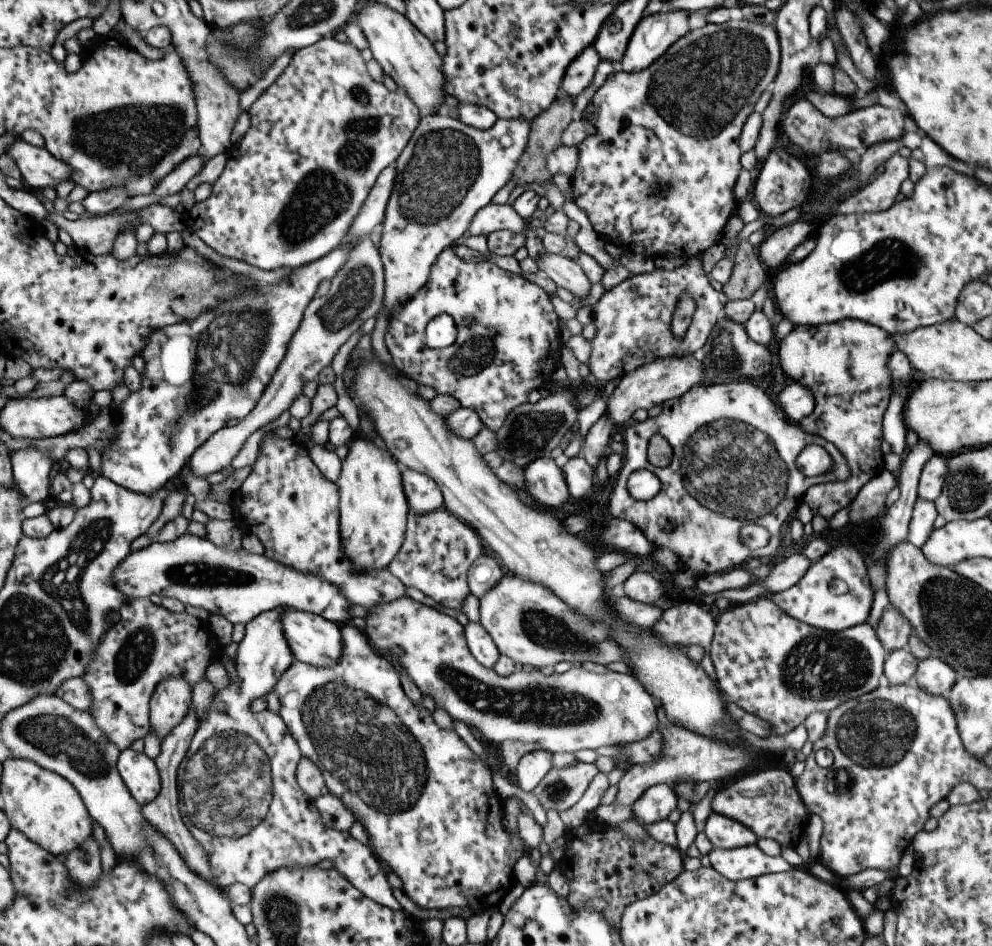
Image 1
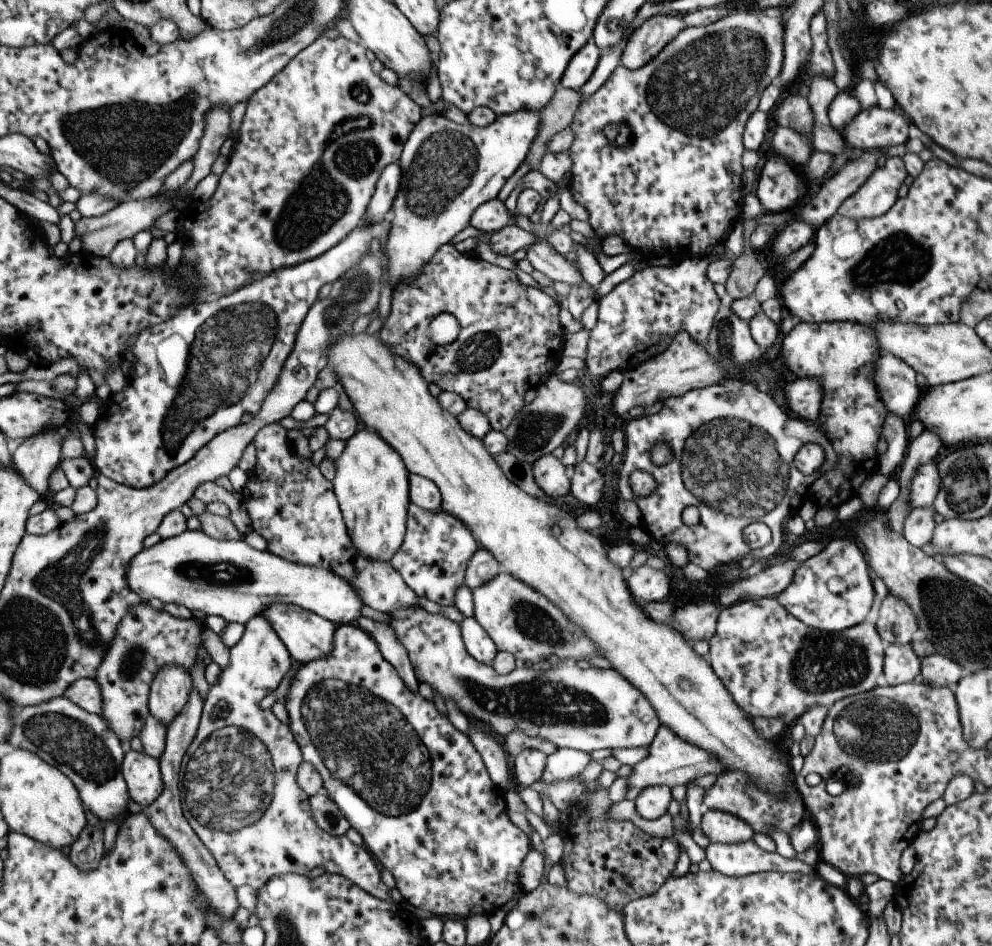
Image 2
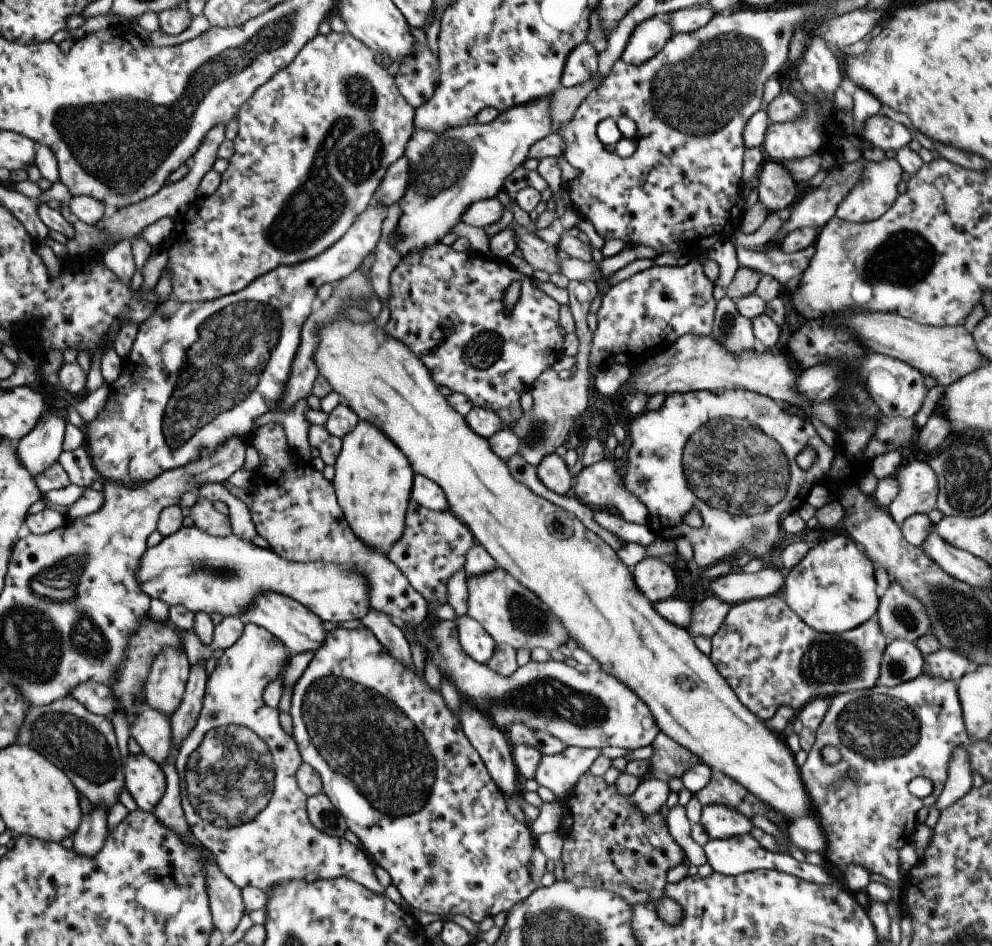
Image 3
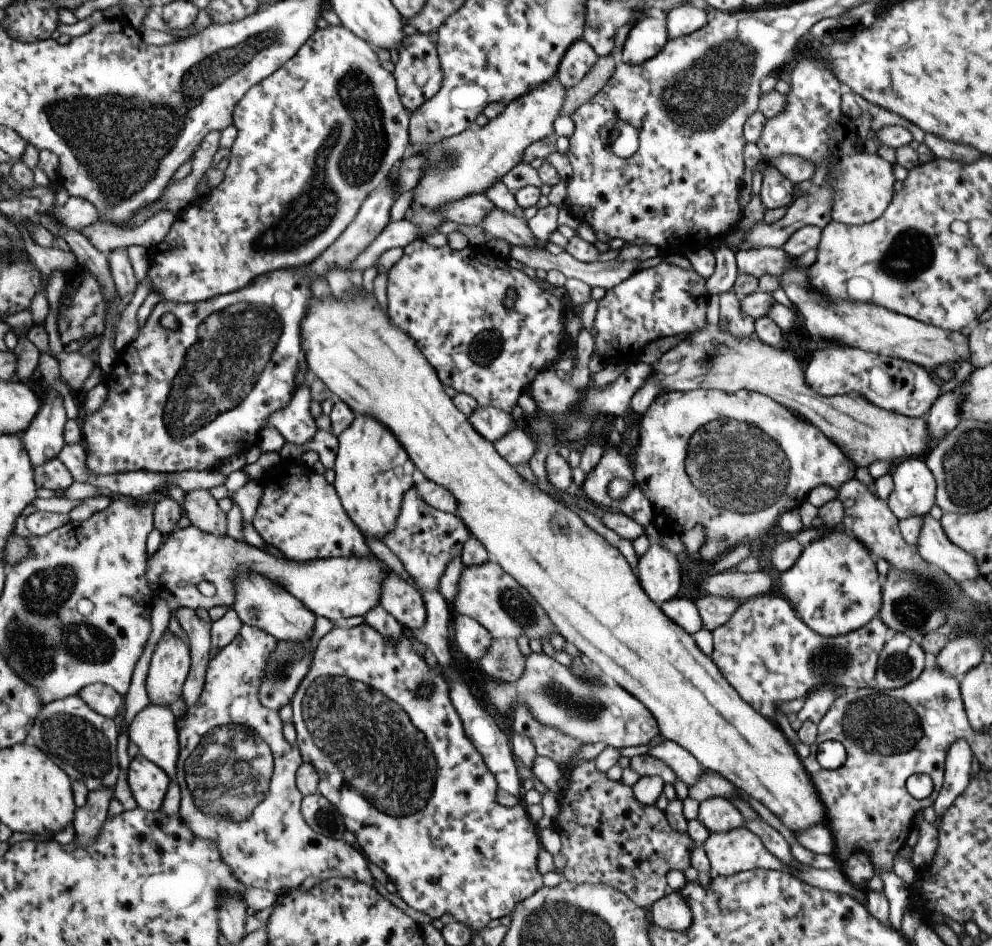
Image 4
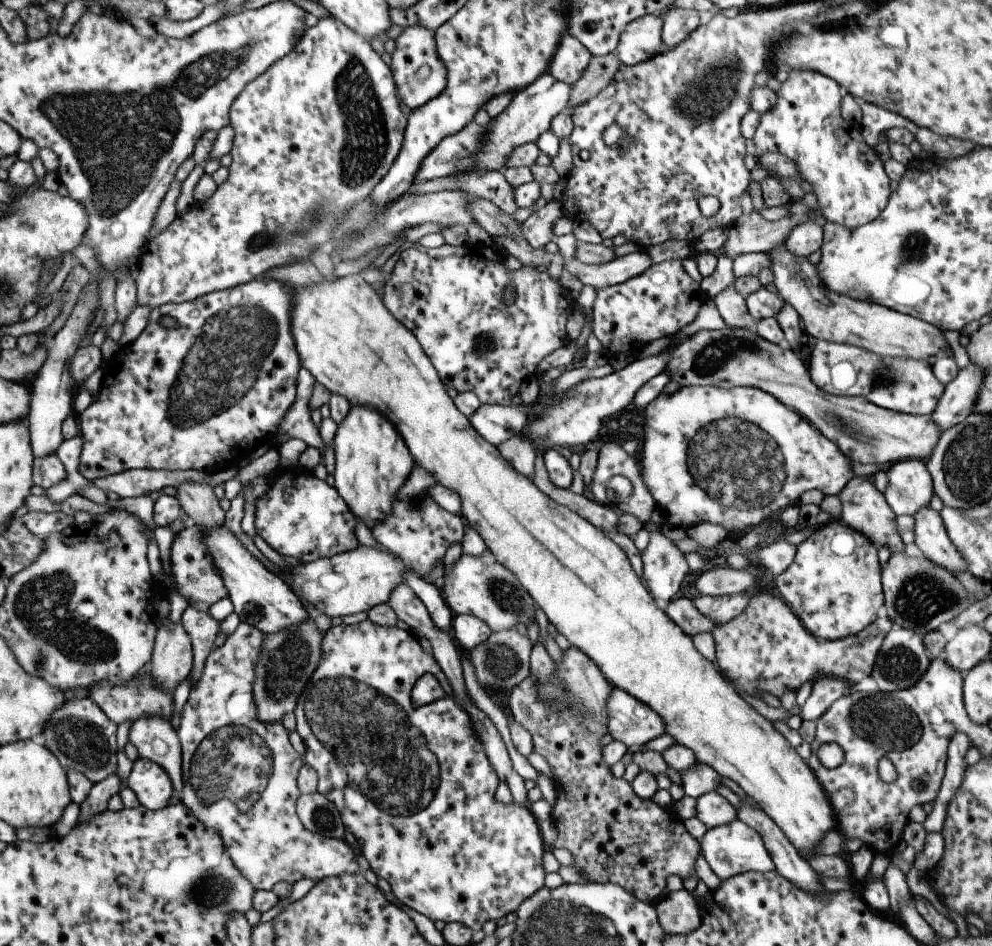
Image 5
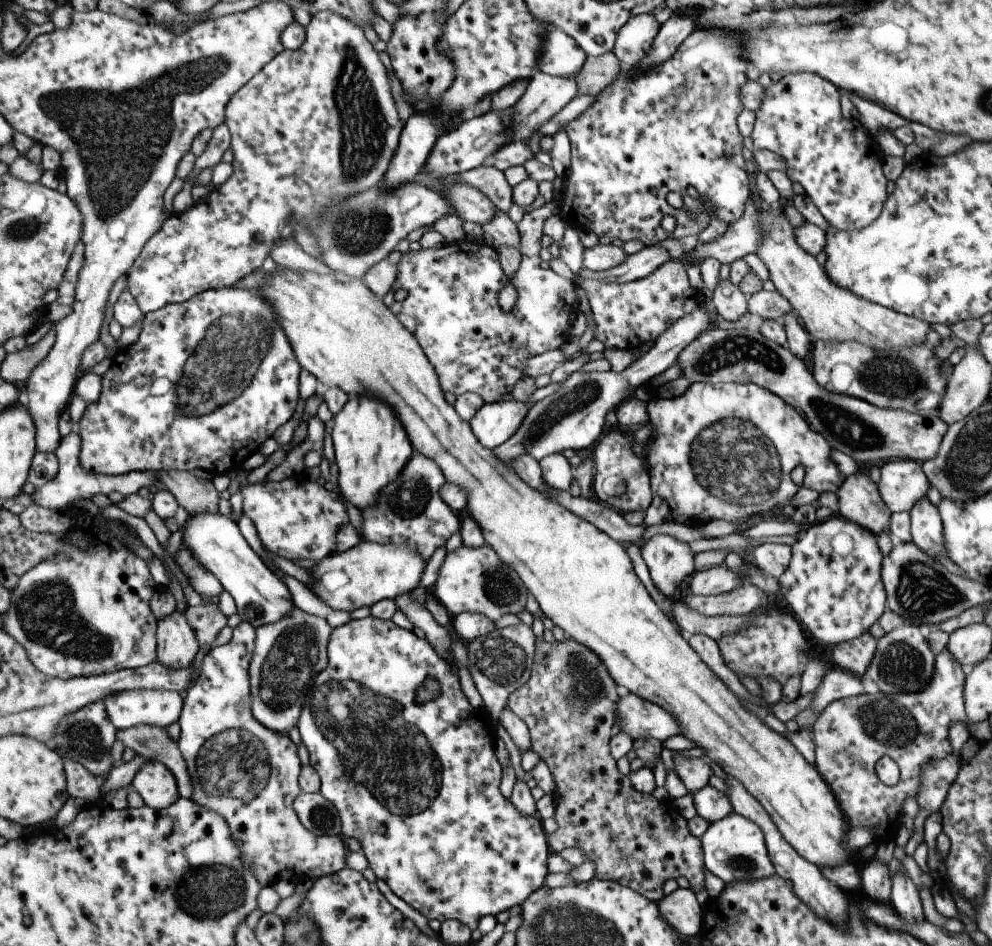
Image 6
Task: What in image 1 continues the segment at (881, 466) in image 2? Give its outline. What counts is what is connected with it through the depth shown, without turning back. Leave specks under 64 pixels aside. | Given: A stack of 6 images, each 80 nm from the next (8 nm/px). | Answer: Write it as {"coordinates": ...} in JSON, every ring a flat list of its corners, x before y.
{"coordinates":[[890,396,888,406,882,417,881,438,890,446,891,452,900,457,907,452,905,449,906,429,903,426,903,400,901,396]]}

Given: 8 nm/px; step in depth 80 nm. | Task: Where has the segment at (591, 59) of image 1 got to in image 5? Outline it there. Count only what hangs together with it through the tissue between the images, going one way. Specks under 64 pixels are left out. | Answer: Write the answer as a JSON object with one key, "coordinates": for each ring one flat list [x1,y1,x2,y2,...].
{"coordinates":[[565,34,550,61,547,73,565,85,573,85,589,65,592,55,569,34]]}

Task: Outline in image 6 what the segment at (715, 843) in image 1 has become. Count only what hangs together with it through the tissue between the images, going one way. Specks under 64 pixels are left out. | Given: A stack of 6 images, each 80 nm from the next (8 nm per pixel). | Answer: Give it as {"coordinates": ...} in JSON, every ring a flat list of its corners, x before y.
{"coordinates":[[706,785,691,793,696,816,701,816,708,824,725,818,732,812,726,794]]}

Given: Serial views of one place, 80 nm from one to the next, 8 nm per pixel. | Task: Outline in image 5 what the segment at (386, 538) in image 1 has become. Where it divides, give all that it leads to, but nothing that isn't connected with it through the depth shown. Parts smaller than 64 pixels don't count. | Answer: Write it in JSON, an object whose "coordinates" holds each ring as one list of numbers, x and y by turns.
{"coordinates":[[353,407,335,439,335,488,348,508,371,530,392,516,397,494,416,468,408,444,387,417,372,407]]}

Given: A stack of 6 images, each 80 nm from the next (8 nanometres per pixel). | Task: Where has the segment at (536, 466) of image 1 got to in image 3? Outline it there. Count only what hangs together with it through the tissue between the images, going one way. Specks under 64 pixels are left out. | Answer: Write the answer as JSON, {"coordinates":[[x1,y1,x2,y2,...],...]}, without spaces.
{"coordinates":[[552,453,543,458,537,468,537,478,539,482,555,492,555,494,564,496,567,495,567,491,571,488,571,474,567,469,567,466,563,463,563,460,557,456,557,454]]}

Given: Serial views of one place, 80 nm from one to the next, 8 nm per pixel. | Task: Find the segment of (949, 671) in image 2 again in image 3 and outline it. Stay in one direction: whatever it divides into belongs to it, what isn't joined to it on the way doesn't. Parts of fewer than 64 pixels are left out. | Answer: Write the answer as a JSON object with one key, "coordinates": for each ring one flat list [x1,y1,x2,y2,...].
{"coordinates":[[941,648,937,652,933,652,933,654,923,657,924,660,924,674,951,680,955,683,959,682,968,670,975,668,969,658,957,654,955,650,947,650,947,648]]}

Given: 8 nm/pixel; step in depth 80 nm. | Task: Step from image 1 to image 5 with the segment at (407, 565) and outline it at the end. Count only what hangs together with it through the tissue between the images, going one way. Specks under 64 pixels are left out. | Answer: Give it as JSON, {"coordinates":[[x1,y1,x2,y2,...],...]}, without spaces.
{"coordinates":[[416,464,416,468,397,494,392,516,371,529,376,541,385,550,400,557,420,577,427,578,437,562,444,561,448,551,455,544,462,544,465,539,467,525,460,515,444,510,430,496,430,489,439,482,424,468]]}

